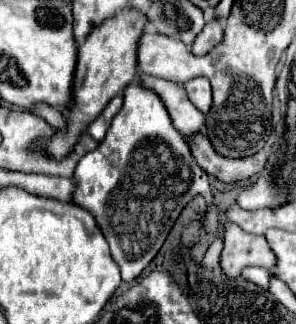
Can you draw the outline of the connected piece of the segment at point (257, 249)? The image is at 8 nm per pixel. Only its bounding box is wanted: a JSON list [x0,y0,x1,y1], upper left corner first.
[221,223,275,279]

